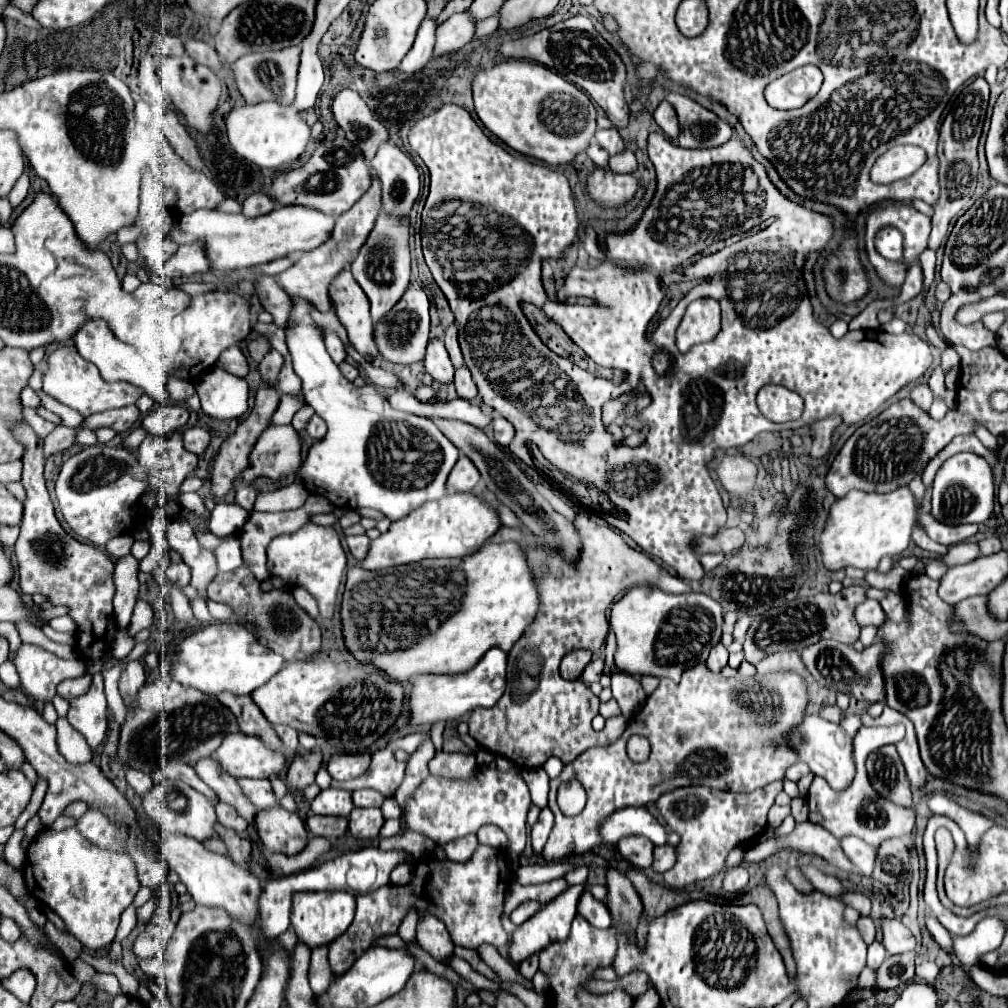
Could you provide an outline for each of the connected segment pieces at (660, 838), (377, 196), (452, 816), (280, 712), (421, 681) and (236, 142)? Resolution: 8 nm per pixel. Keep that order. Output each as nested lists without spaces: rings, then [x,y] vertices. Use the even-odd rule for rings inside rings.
[[[619,809],[619,813],[611,813],[603,825],[599,825],[599,833],[603,843],[617,843],[625,835],[643,835],[653,841],[653,845],[665,845],[667,831],[657,823],[655,817],[647,809]]]
[[[371,177],[371,187],[367,189],[367,193],[363,193],[363,197],[351,207],[347,209],[347,213],[339,215],[335,219],[335,233],[333,237],[319,245],[317,249],[313,251],[307,251],[303,253],[287,271],[275,275],[275,281],[277,285],[287,291],[287,295],[295,293],[295,297],[307,297],[315,303],[315,307],[321,311],[321,313],[327,313],[331,309],[331,301],[329,301],[329,295],[327,295],[327,289],[333,281],[333,277],[337,277],[339,271],[343,271],[345,267],[351,265],[353,257],[357,255],[357,251],[361,249],[363,241],[369,237],[373,225],[375,225],[375,217],[379,215],[381,211],[381,189],[379,189],[379,177]]]
[[[483,765],[477,767],[473,777],[467,781],[429,775],[421,783],[421,787],[409,797],[405,809],[405,821],[411,831],[423,833],[435,843],[447,843],[451,839],[477,833],[481,825],[493,823],[507,833],[507,849],[513,853],[521,853],[525,849],[525,839],[527,839],[529,805],[531,805],[529,789],[519,773],[515,771],[503,773],[499,769],[489,769],[487,765]],[[501,793],[503,793],[503,801],[499,801]]]
[[[311,659],[285,663],[283,669],[271,681],[267,681],[267,685],[263,685],[263,689],[255,689],[255,693],[251,693],[251,699],[255,699],[255,705],[271,725],[291,725],[297,731],[305,731],[313,737],[323,737],[341,753],[361,753],[373,741],[377,741],[387,731],[387,727],[395,723],[403,709],[405,695],[399,681],[389,679],[383,671],[371,665],[359,663],[343,667],[331,661]]]
[[[489,649],[485,657],[469,671],[455,675],[419,675],[409,693],[409,727],[425,727],[437,721],[455,721],[477,707],[493,707],[505,691],[507,653]]]
[[[275,101],[257,103],[257,105],[243,105],[235,107],[227,115],[227,137],[237,155],[243,159],[267,167],[267,169],[283,169],[291,165],[291,161],[299,159],[299,155],[307,149],[307,141],[311,137],[309,125],[303,121],[299,111],[291,107],[283,107]]]

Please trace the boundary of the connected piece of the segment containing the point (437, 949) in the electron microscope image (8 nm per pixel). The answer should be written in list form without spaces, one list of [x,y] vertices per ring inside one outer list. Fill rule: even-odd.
[[[425,915],[417,923],[417,943],[427,951],[435,961],[443,961],[453,957],[455,943],[447,933],[445,925],[431,915]]]

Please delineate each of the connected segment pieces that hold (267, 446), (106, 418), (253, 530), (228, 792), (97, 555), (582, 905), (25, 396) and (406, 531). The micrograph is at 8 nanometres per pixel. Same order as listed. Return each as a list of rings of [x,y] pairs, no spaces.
[[[271,425],[267,427],[261,437],[257,439],[251,455],[249,455],[249,467],[241,473],[241,477],[235,483],[235,503],[241,505],[243,509],[251,511],[253,503],[257,499],[257,491],[249,487],[249,481],[257,477],[271,477],[277,479],[281,485],[291,485],[295,479],[295,469],[301,465],[301,437],[293,429],[293,425]]]
[[[129,405],[129,407],[121,407],[121,409],[111,409],[111,411],[103,411],[103,413],[97,413],[97,415],[91,415],[85,419],[83,427],[89,427],[89,429],[97,429],[97,427],[111,427],[115,429],[117,433],[123,433],[123,431],[129,431],[137,419],[139,419],[139,409],[135,405]]]
[[[309,495],[305,505],[299,509],[291,509],[288,511],[279,511],[279,513],[251,513],[247,523],[241,527],[239,531],[239,539],[241,539],[241,547],[243,547],[243,561],[245,565],[253,571],[253,575],[259,581],[265,581],[269,577],[267,573],[267,545],[279,537],[279,535],[287,535],[287,533],[295,533],[297,529],[301,529],[305,523],[309,523],[311,515],[317,513],[329,513],[333,511],[333,505],[321,497],[321,495]]]
[[[207,757],[195,765],[195,771],[219,795],[219,801],[233,805],[241,813],[241,817],[245,817],[249,823],[255,821],[255,813],[257,813],[255,805],[251,805],[251,801],[247,801],[245,793],[241,793],[241,789],[239,789],[237,779],[227,775],[219,767],[219,763],[215,763],[213,759]]]
[[[29,425],[15,427],[15,437],[25,445],[23,455],[23,487],[27,499],[23,501],[23,521],[21,533],[15,543],[15,557],[19,565],[19,581],[25,593],[45,593],[53,605],[67,605],[69,617],[77,623],[77,649],[83,659],[99,659],[103,651],[109,649],[117,623],[113,619],[113,595],[115,583],[111,571],[115,567],[113,559],[93,545],[79,543],[63,531],[59,525],[53,503],[49,499],[45,479],[43,479],[43,441]]]
[[[589,891],[581,893],[581,901],[577,905],[577,913],[591,921],[597,929],[609,929],[611,927],[611,913],[603,901],[597,901]]]
[[[29,386],[25,387],[21,392],[21,402],[23,406],[31,407],[33,409],[41,406],[41,401],[38,395]]]
[[[449,493],[447,497],[425,503],[411,515],[391,523],[389,531],[379,535],[371,543],[367,557],[361,561],[361,567],[369,571],[379,571],[395,565],[415,563],[427,557],[465,557],[483,547],[485,541],[491,535],[495,535],[499,527],[501,527],[499,515],[491,507],[481,503],[477,495]]]

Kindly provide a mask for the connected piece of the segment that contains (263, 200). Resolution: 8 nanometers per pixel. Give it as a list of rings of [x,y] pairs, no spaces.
[[[253,193],[249,195],[245,201],[243,201],[243,215],[245,217],[259,217],[259,215],[265,215],[269,211],[273,211],[277,205],[275,201],[271,201],[271,197],[267,197],[265,193]]]

